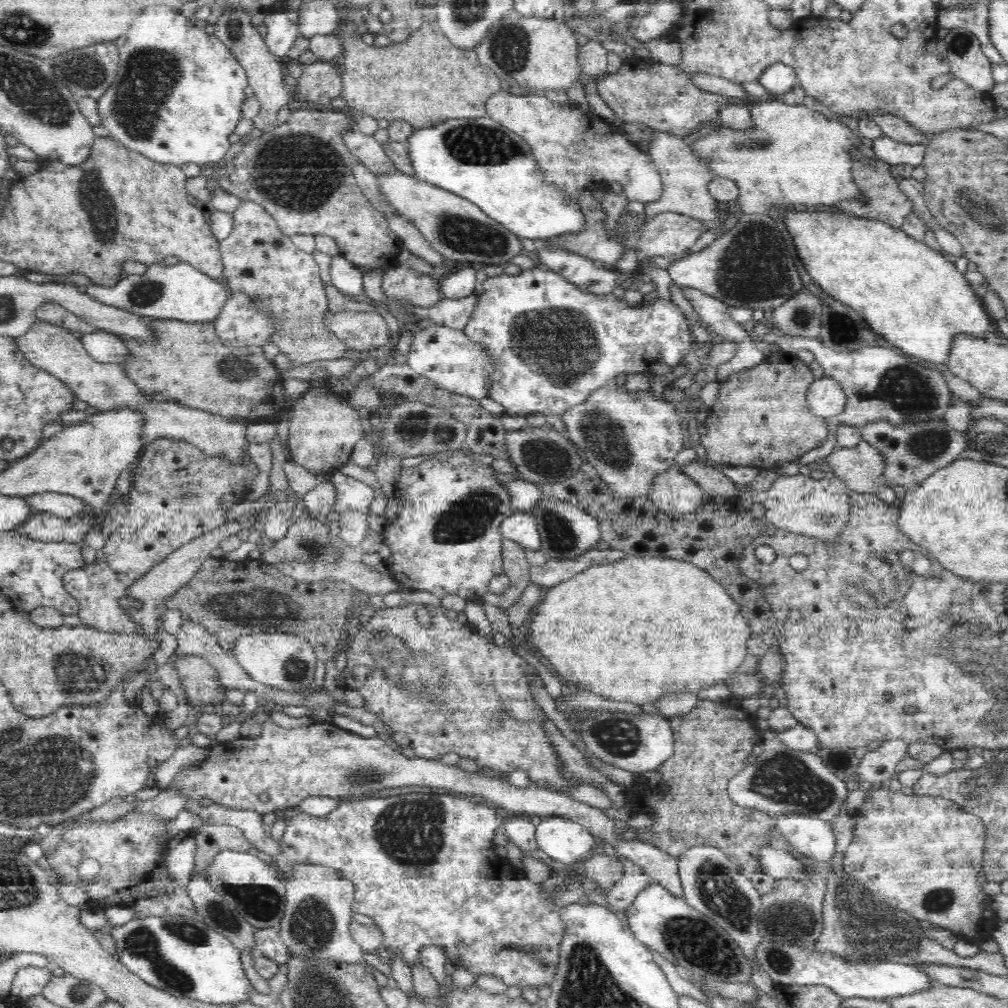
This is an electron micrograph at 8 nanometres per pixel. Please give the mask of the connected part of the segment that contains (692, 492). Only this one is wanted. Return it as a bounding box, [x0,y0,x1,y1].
[648,466,709,514]

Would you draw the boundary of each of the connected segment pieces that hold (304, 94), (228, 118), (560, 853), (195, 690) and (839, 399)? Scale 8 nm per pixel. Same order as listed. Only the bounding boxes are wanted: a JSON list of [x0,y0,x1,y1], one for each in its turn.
[[295,60,341,106],[97,6,249,166],[535,816,596,865],[176,655,224,706],[806,375,847,419]]

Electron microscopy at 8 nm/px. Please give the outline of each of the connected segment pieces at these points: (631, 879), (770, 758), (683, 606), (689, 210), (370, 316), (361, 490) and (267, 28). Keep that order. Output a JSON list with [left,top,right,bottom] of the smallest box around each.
[[604,861,655,912],[727,730,849,822],[532,556,751,705],[644,130,726,230],[321,310,389,353],[330,470,374,515],[263,9,300,58]]

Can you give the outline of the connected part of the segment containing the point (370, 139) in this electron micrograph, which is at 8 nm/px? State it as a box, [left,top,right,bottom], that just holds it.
[344,129,394,177]

